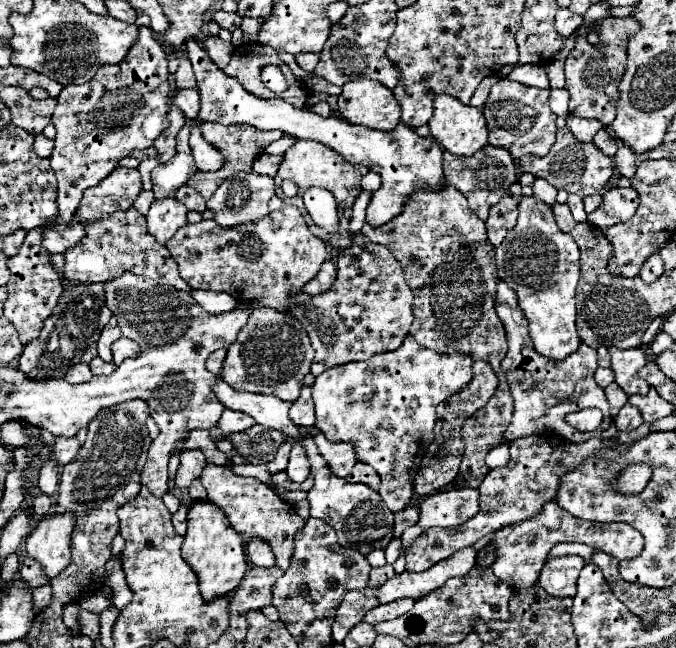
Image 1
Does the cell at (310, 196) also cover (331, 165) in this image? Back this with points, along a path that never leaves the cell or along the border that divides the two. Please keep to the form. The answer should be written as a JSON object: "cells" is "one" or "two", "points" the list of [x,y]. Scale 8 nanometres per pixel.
{"cells":"two","points":[[305,206],[303,194],[310,187],[328,189],[336,198],[340,222],[339,232],[337,234],[329,234],[327,231],[320,229]]}

